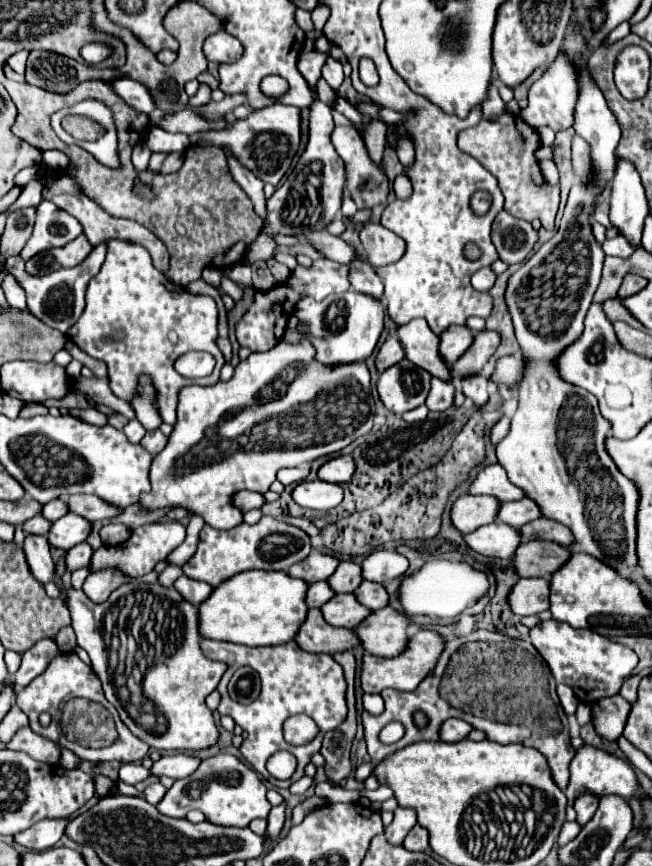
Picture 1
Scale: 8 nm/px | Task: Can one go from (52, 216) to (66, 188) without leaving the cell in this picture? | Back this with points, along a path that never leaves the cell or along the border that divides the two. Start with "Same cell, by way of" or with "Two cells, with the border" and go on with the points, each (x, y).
Two cells, with the border (43, 199), (54, 202), (61, 210), (74, 216), (83, 227), (82, 235)

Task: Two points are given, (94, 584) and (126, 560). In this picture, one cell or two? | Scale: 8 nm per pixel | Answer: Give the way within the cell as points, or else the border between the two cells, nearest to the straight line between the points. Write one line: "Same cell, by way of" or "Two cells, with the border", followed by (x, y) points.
Two cells, with the border (91, 571), (97, 571), (104, 567), (119, 567), (121, 572), (127, 573), (130, 577), (138, 578), (154, 570)

